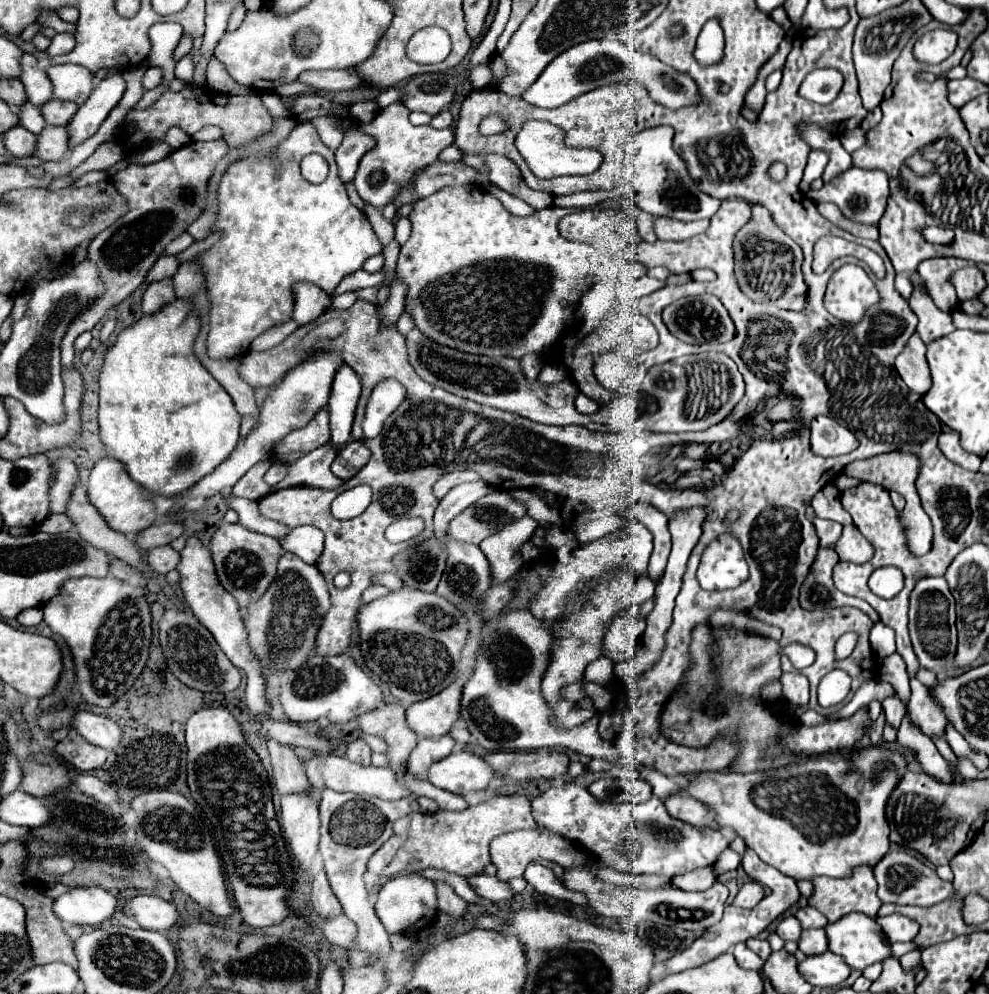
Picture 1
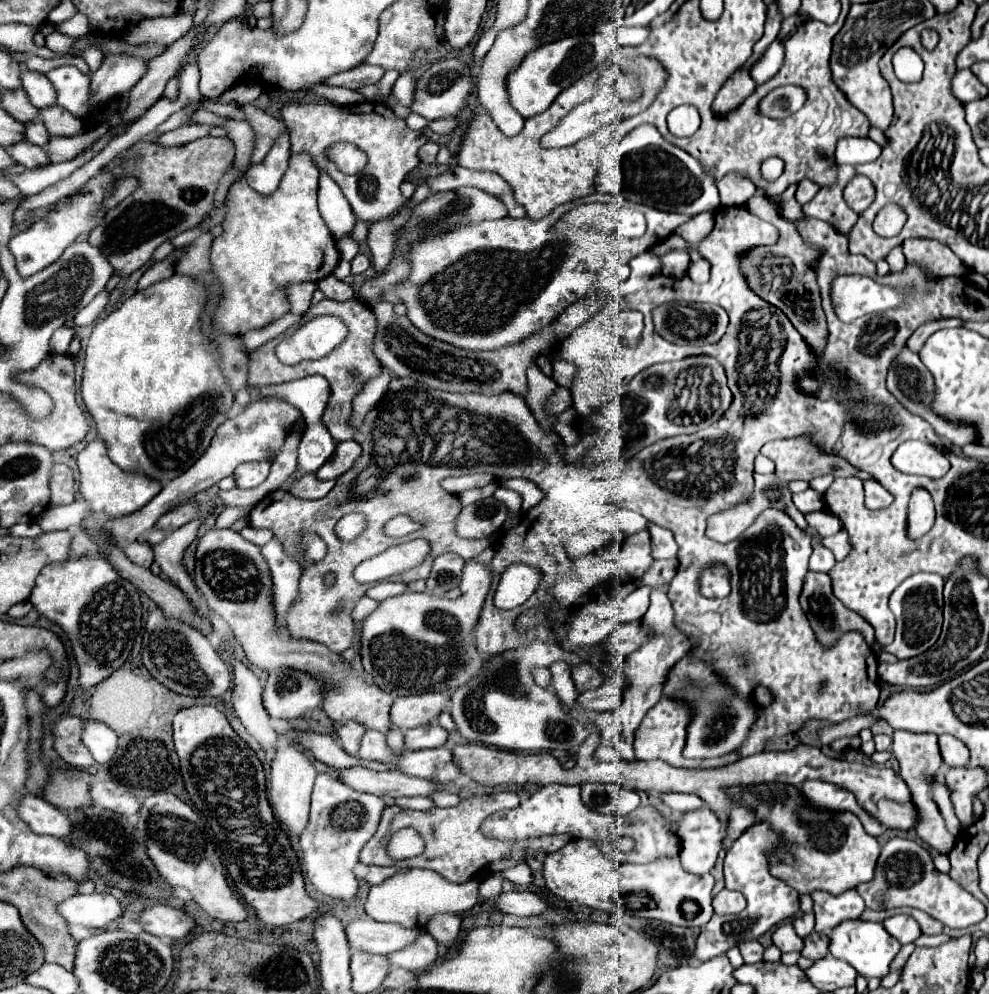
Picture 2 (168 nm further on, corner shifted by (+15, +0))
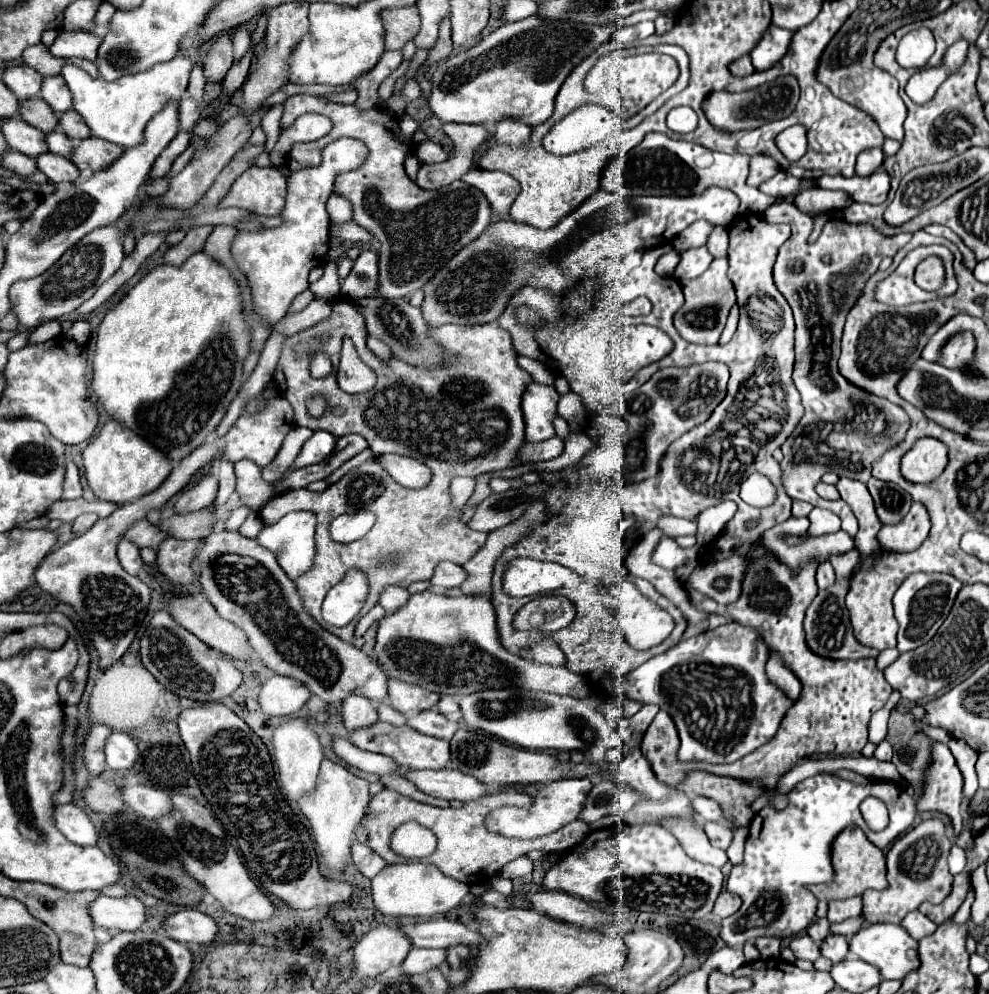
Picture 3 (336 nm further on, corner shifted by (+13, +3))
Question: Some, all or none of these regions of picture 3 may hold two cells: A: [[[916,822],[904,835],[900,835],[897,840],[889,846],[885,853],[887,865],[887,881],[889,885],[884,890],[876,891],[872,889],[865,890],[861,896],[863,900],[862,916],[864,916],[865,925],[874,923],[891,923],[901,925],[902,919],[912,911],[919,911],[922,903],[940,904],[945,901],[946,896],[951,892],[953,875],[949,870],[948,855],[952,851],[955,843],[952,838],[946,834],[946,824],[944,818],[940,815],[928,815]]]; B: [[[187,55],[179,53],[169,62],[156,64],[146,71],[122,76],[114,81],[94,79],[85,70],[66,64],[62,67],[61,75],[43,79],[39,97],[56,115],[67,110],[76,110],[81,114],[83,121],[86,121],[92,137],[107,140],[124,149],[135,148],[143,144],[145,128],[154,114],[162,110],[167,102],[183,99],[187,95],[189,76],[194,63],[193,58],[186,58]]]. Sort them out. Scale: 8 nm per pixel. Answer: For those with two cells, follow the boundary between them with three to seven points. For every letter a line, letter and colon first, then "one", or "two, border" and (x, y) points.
A: one
B: two, border (60, 75), (63, 77), (64, 84), (69, 90), (73, 108)

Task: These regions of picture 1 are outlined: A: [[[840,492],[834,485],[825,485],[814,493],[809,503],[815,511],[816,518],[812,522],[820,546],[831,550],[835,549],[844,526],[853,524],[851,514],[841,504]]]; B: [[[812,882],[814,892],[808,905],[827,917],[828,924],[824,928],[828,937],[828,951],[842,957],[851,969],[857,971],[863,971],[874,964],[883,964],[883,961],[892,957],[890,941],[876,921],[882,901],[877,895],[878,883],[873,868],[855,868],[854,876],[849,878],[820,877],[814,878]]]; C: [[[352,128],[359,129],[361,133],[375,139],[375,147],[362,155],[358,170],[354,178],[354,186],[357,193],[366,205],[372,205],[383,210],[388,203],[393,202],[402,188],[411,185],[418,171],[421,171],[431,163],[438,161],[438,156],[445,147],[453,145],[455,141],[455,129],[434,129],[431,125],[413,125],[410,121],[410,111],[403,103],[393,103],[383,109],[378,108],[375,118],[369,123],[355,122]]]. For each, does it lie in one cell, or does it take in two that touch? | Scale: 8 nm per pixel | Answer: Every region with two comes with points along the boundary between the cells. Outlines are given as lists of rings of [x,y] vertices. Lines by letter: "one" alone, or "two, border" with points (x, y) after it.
A: two, border (816, 518), (833, 520), (843, 526)
B: two, border (875, 918), (860, 911), (854, 911), (848, 912), (841, 918), (828, 924)
C: one

